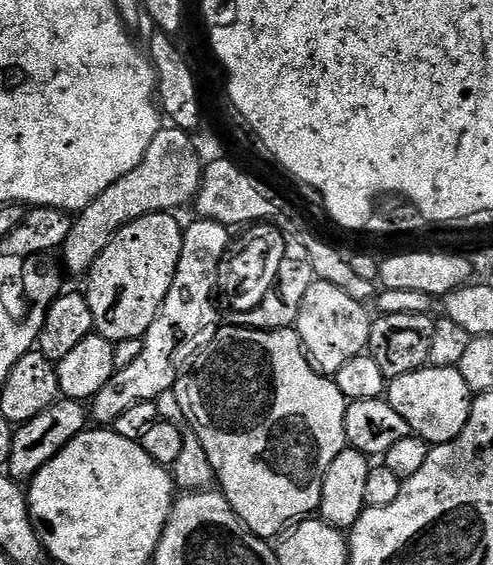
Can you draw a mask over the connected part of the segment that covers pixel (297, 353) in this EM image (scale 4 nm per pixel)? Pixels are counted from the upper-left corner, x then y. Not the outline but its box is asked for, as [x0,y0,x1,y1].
[171,326,349,541]

